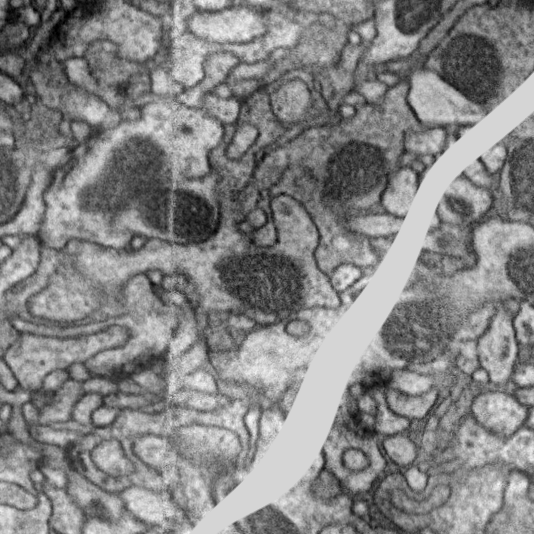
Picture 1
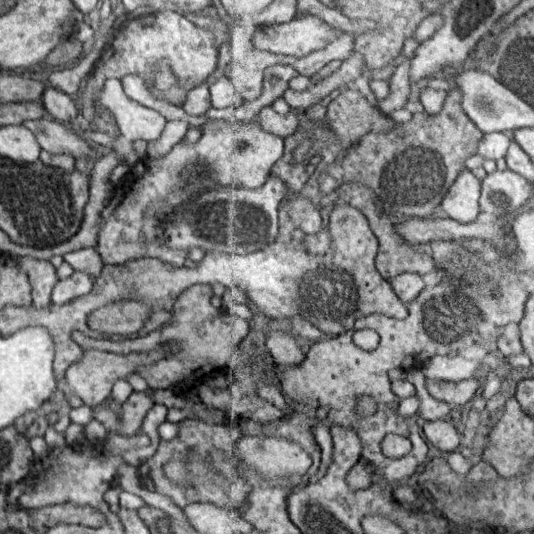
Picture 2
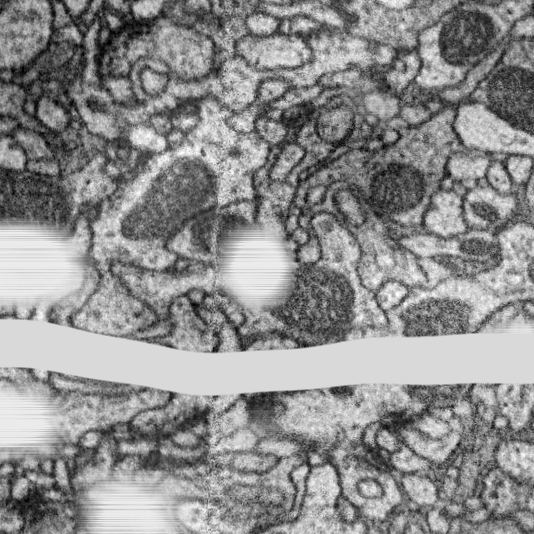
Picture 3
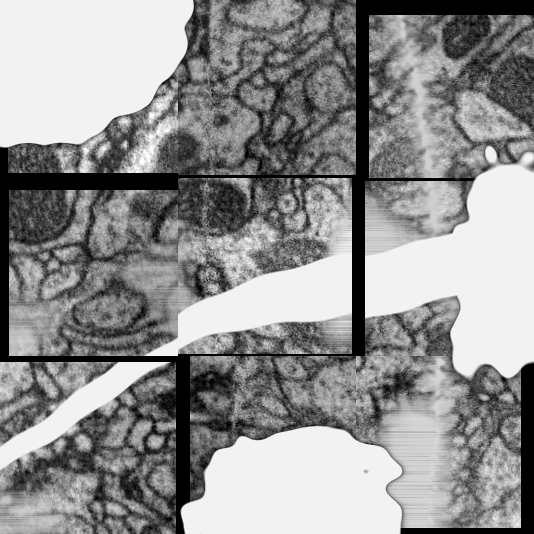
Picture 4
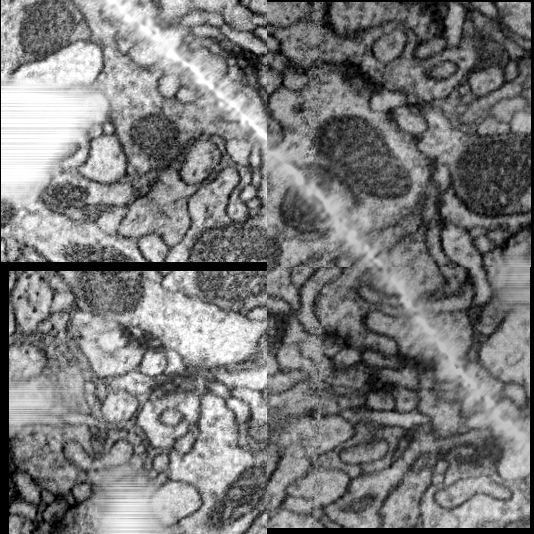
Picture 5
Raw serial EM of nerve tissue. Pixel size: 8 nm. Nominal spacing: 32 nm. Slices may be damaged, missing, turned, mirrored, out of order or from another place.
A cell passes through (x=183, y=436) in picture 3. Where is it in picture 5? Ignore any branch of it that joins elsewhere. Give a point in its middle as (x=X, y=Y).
(x=348, y=357)

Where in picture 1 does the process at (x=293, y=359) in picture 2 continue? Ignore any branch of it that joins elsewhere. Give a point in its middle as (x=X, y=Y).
(x=218, y=340)

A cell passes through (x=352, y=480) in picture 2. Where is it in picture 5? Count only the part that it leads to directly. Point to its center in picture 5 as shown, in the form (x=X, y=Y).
(x=185, y=445)

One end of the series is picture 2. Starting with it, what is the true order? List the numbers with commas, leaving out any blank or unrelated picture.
2, 4, 1, 3, 5

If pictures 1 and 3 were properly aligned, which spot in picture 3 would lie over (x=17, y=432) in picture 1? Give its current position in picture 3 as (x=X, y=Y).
(x=62, y=487)

